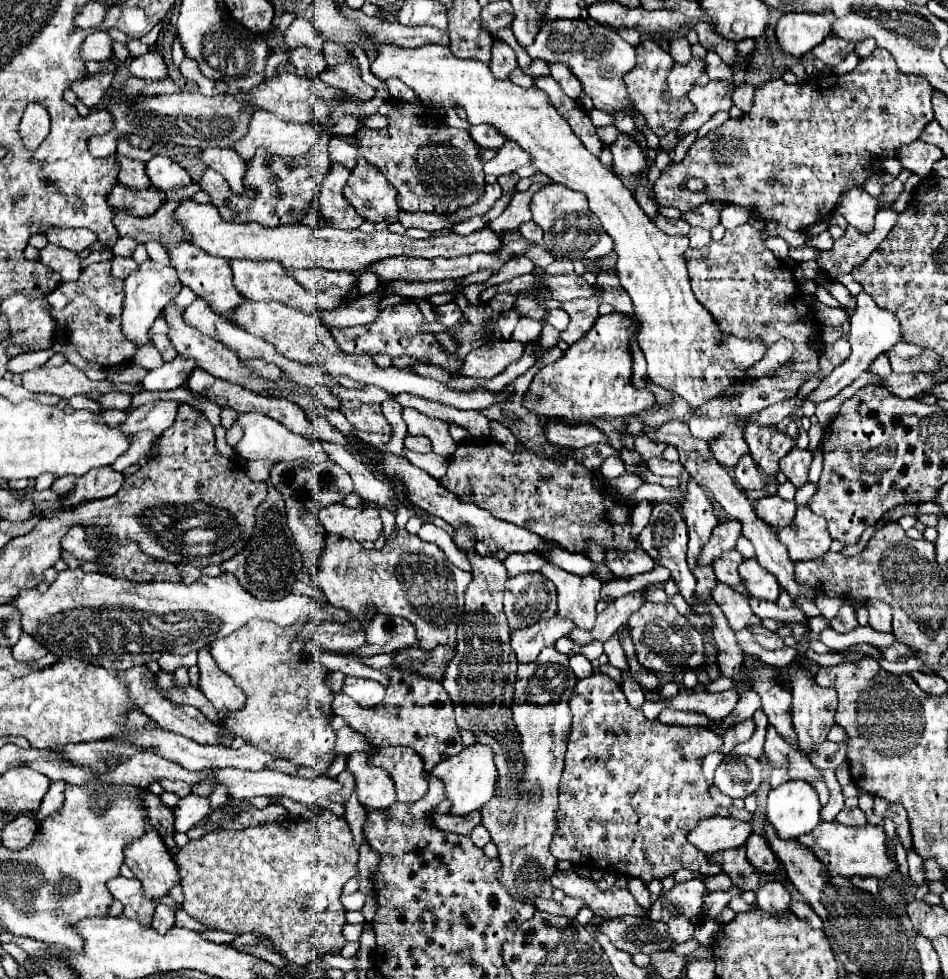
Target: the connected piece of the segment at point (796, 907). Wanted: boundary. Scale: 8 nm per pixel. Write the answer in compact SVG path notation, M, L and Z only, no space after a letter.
M792 902L792 914L796 914L800 920L808 922L812 928L822 928L820 916L806 902Z

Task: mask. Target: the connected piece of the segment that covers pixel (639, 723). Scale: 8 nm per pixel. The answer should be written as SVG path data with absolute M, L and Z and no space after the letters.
M592 674L590 678L578 680L578 694L572 694L570 700L570 710L572 710L572 732L568 736L568 750L564 756L564 772L562 772L562 780L560 780L560 792L558 792L558 828L554 832L554 838L550 842L550 852L556 860L568 860L574 866L586 866L586 868L600 868L600 870L612 870L616 874L628 874L628 876L638 876L642 882L650 882L654 878L664 880L666 876L676 874L676 870L686 868L694 874L718 874L720 866L712 866L706 856L696 850L688 840L686 840L686 832L692 830L692 826L696 826L696 822L700 822L700 818L710 818L716 814L718 804L714 802L714 798L710 796L710 786L706 782L706 778L702 776L702 760L708 752L714 752L716 748L722 748L722 738L714 732L710 732L708 728L702 726L666 726L660 722L652 722L646 720L642 716L642 710L634 710L626 698L624 692L618 688L618 684L606 676L606 674Z

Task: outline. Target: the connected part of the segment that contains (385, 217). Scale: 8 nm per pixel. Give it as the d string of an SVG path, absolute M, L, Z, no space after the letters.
M358 158L358 164L352 170L344 188L344 198L366 222L398 222L398 192L366 158Z

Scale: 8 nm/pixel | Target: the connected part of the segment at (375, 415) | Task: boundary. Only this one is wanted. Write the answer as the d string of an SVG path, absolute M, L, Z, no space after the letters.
M340 400L340 412L362 432L392 432L380 404L362 404L358 400Z

